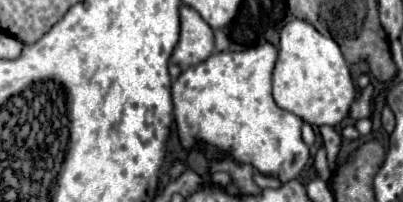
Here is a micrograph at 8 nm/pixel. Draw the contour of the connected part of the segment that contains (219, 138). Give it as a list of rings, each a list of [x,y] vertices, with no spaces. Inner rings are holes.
[[[264,42],[244,52],[212,54],[210,58],[206,58],[206,62],[200,62],[198,66],[190,66],[186,72],[182,72],[172,86],[174,116],[176,116],[182,146],[188,148],[194,142],[192,138],[200,138],[212,146],[230,152],[240,164],[252,164],[258,172],[266,176],[276,176],[282,182],[298,178],[306,162],[310,160],[310,148],[300,136],[302,118],[278,108],[272,98],[272,70],[274,70],[276,56],[278,56],[276,46],[272,42]]]

